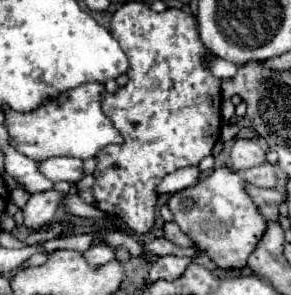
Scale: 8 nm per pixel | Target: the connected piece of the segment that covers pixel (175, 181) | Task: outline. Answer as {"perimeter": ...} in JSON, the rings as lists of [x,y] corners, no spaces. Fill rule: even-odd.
{"perimeter":[[[190,166],[190,168],[180,168],[174,174],[168,174],[160,184],[158,184],[158,192],[160,194],[174,194],[180,192],[182,188],[190,188],[190,184],[196,184],[200,178],[200,168],[198,166]]]}

